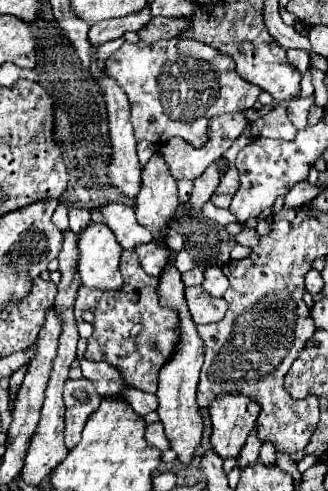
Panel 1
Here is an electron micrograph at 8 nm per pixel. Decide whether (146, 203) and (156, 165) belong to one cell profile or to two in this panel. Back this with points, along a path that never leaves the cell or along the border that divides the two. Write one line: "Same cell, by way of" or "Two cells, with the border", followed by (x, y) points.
Same cell, by way of (154, 202)

